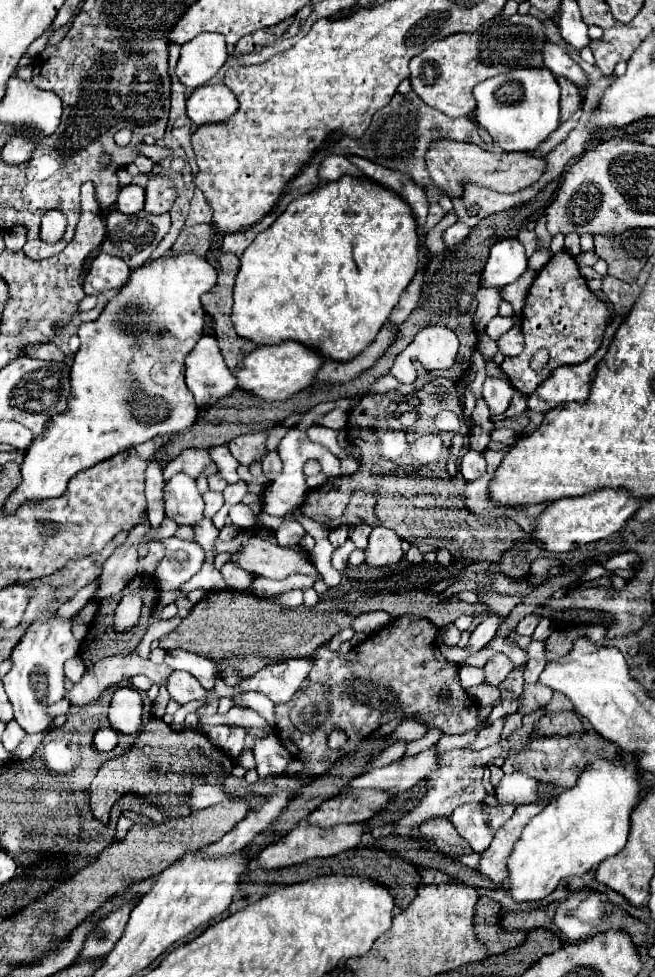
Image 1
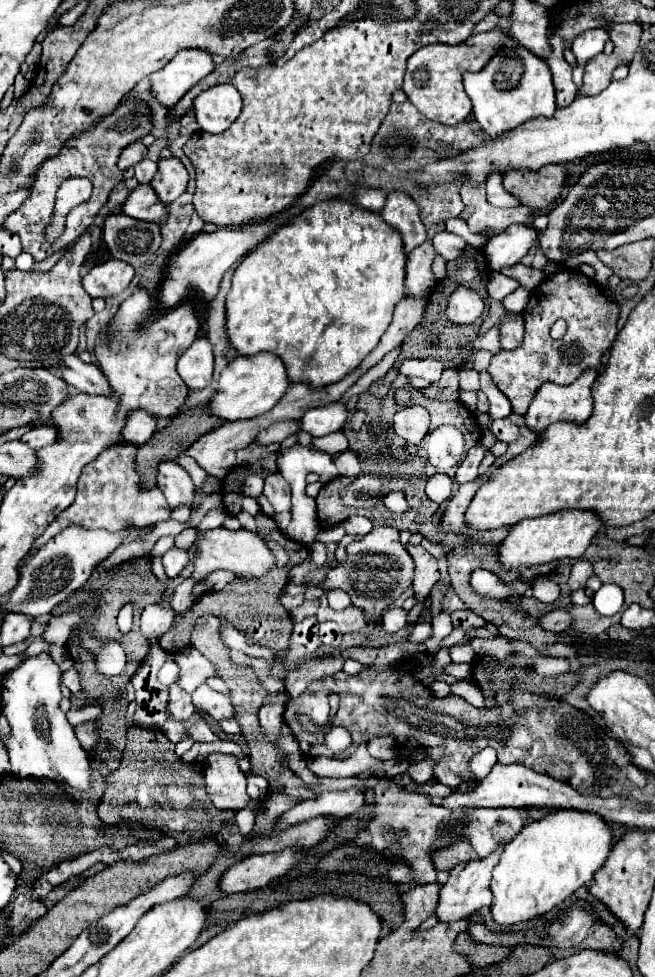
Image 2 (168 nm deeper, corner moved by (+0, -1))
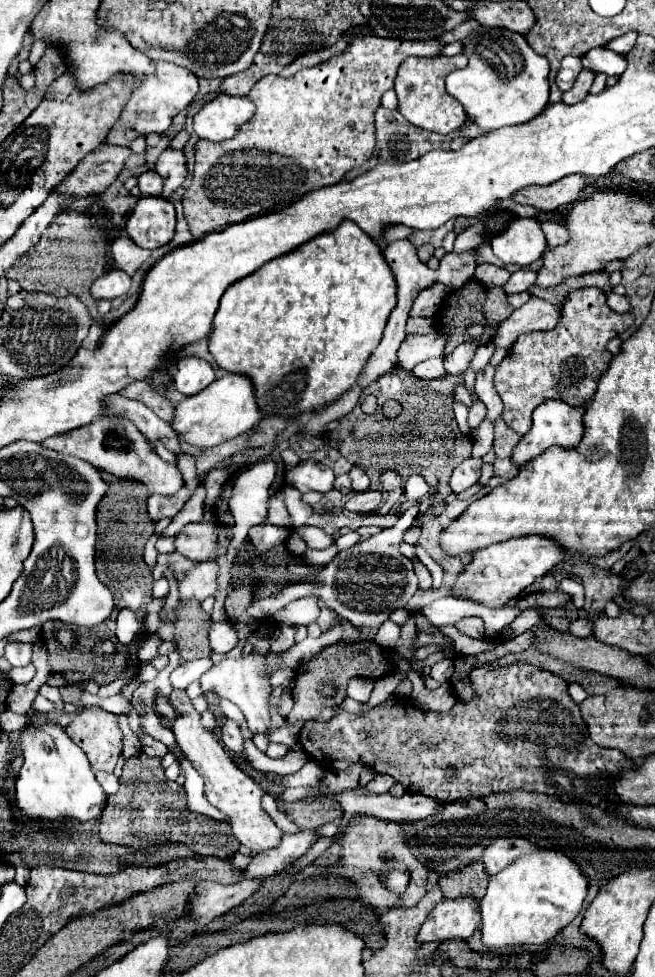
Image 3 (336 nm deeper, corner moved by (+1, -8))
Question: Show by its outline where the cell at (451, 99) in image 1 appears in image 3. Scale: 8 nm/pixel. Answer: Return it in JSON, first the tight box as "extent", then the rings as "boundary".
{"extent":[395,54,467,134],"boundary":[[[463,54],[457,56],[433,56],[433,58],[407,58],[397,72],[395,78],[395,92],[399,100],[399,112],[405,116],[407,122],[411,122],[417,128],[437,132],[437,134],[449,134],[457,130],[465,120],[467,114],[447,92],[445,92],[445,76],[457,68],[463,68],[467,64]]]}

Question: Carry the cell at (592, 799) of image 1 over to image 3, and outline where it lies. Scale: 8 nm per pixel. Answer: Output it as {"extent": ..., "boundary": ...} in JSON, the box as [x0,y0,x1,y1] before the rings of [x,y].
{"extent":[481,850,587,950],"boundary":[[[535,850],[529,856],[521,856],[509,868],[489,878],[487,894],[481,900],[481,942],[489,950],[499,950],[505,946],[537,946],[553,940],[565,926],[569,926],[587,896],[587,880],[579,866],[555,850]]]}

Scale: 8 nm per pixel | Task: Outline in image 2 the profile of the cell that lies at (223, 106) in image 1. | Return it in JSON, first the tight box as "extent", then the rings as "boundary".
{"extent":[194,85,242,133],"boundary":[[[214,85],[194,99],[196,123],[206,133],[222,133],[242,109],[242,97],[234,85]]]}

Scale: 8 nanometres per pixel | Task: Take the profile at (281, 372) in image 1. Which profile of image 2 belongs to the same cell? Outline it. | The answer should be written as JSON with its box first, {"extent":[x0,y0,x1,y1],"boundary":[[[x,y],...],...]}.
{"extent":[210,353,290,421],"boundary":[[[258,353],[258,355],[240,355],[226,365],[218,379],[218,391],[212,397],[210,409],[216,417],[226,421],[252,419],[266,411],[270,411],[282,395],[288,391],[290,379],[286,375],[286,365],[274,353]]]}

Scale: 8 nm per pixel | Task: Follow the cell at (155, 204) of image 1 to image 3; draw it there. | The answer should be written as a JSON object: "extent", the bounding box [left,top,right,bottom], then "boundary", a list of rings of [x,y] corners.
{"extent":[155,148,187,194],"boundary":[[[167,148],[157,158],[155,170],[165,180],[163,194],[175,192],[183,184],[183,180],[187,176],[187,158],[185,158],[185,152],[183,150],[175,150],[175,148]]]}

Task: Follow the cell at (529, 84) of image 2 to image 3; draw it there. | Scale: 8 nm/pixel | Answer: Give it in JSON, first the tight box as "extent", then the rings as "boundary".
{"extent":[445,26,549,132],"boundary":[[[479,26],[463,38],[463,54],[469,60],[467,66],[451,72],[445,78],[445,86],[479,128],[489,132],[501,126],[523,124],[545,110],[549,102],[549,62],[529,48],[523,34],[507,28]]]}

